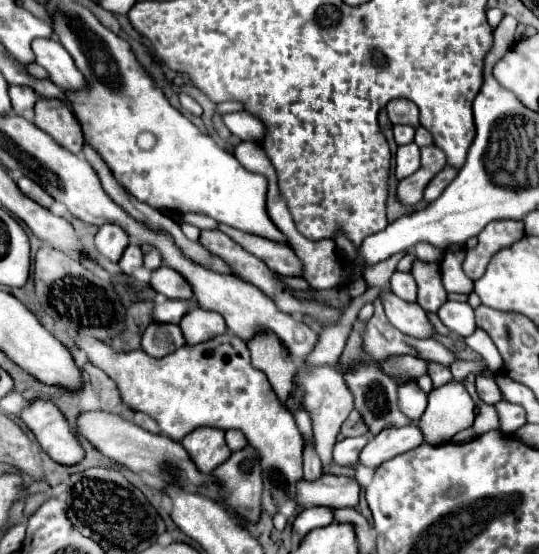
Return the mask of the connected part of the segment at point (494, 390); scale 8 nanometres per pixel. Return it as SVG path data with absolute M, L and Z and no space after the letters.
M477 378L475 380L475 388L477 388L477 394L479 398L485 402L485 404L497 404L499 400L503 400L503 394L501 390L497 388L495 380L493 378Z

